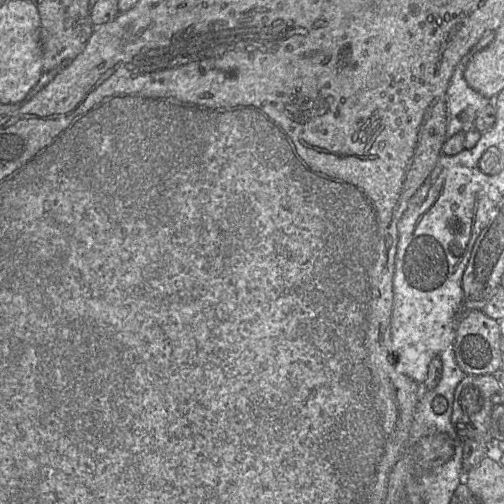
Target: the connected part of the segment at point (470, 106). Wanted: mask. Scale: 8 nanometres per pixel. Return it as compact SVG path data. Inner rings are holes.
M496 30L486 32L461 59L454 70L446 91L447 138L450 138L458 132L466 133L474 129L477 115L494 100L486 98L472 89L464 78L464 71L473 56L486 48L494 40L495 34ZM460 113L465 113L467 119L459 120Z

